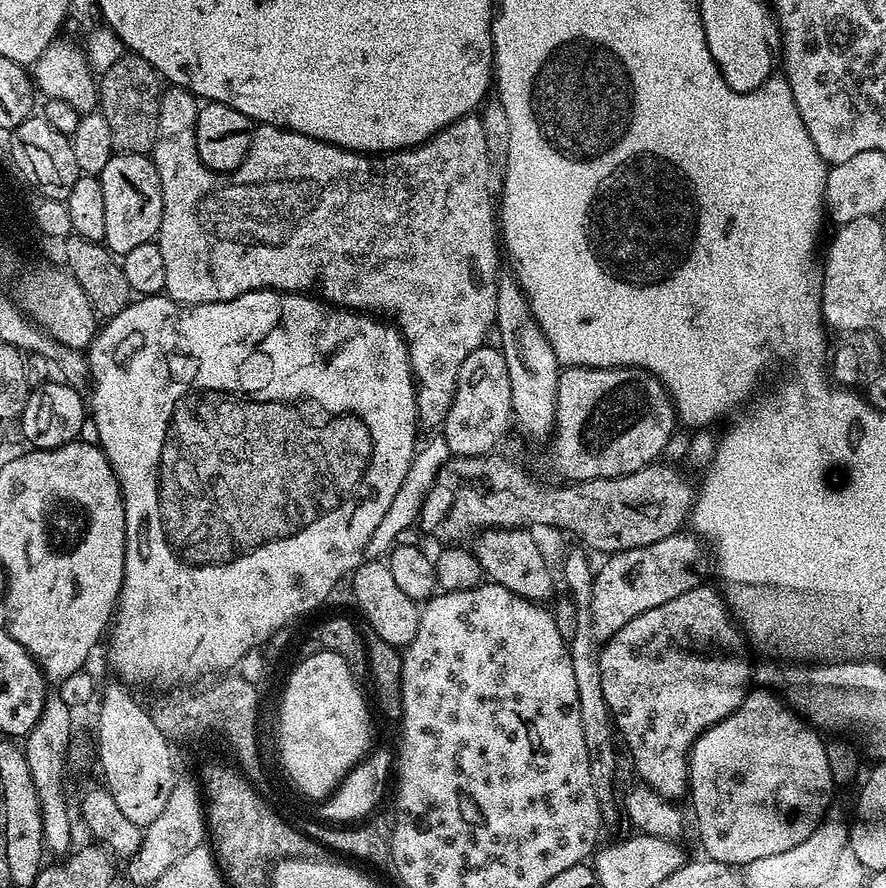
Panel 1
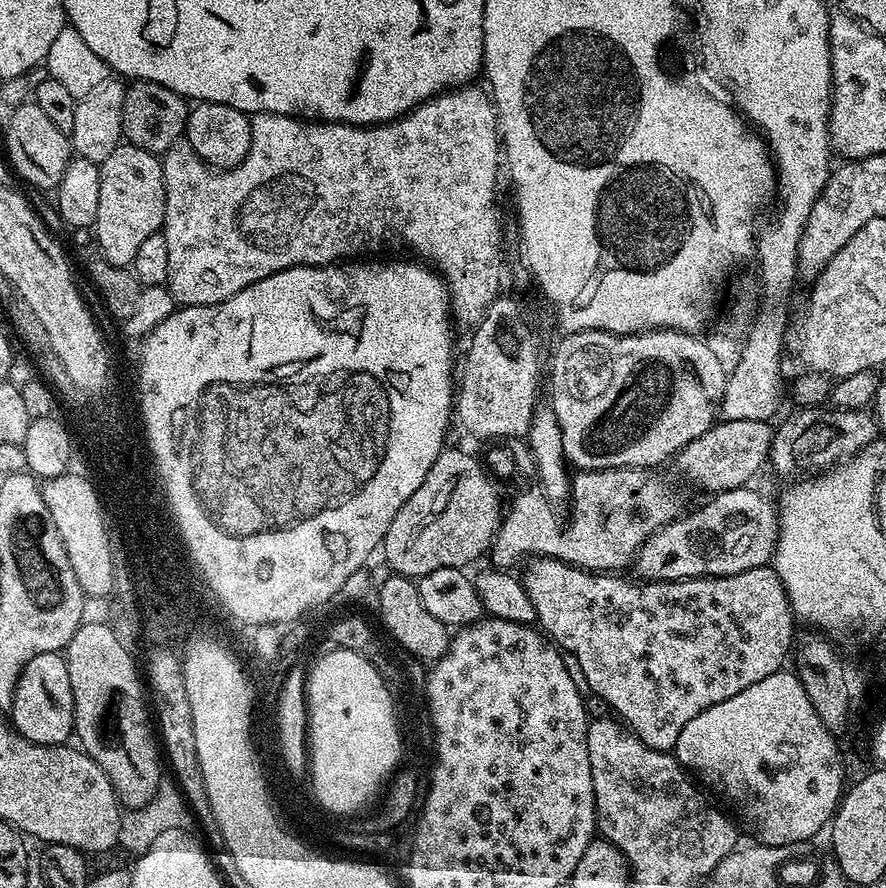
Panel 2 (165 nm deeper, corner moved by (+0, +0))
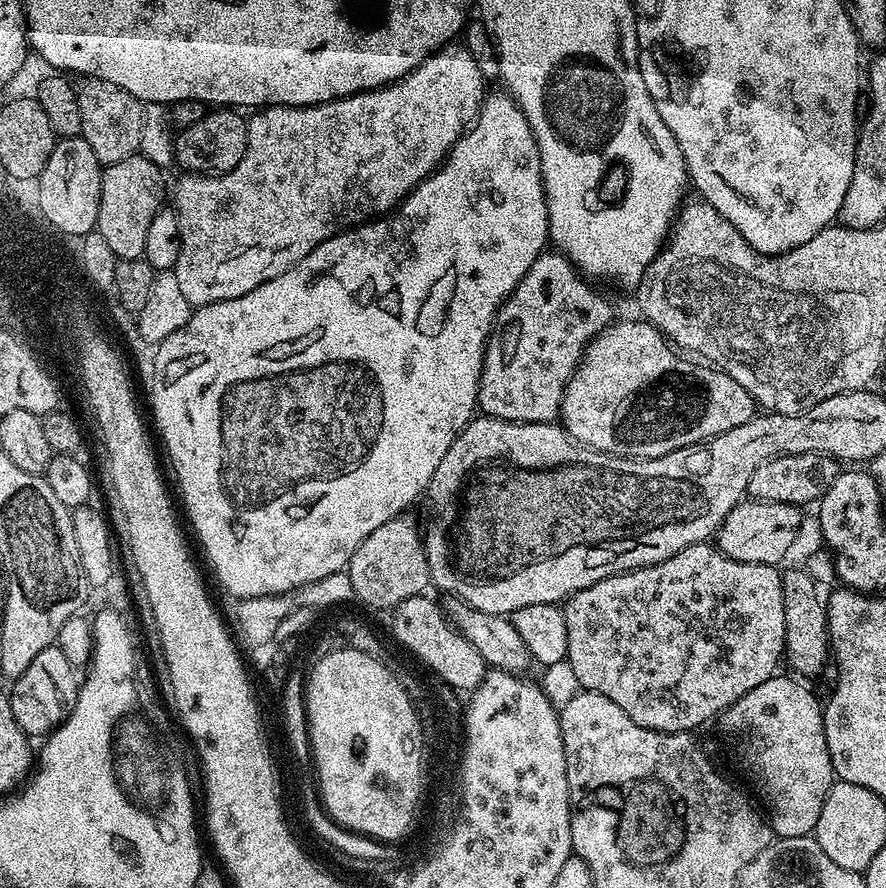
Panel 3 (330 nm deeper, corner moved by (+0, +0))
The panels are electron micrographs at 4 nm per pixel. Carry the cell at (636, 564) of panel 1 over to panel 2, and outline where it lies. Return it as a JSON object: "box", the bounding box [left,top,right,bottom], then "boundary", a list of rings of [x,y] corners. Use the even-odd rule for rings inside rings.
{"box":[633,486,779,582],"boundary":[[[745,486],[734,490],[715,493],[708,504],[687,513],[667,526],[662,527],[640,547],[633,561],[635,575],[644,582],[649,580],[695,580],[700,576],[733,576],[746,570],[765,567],[775,555],[779,532],[779,513],[775,503],[753,487]]]}

